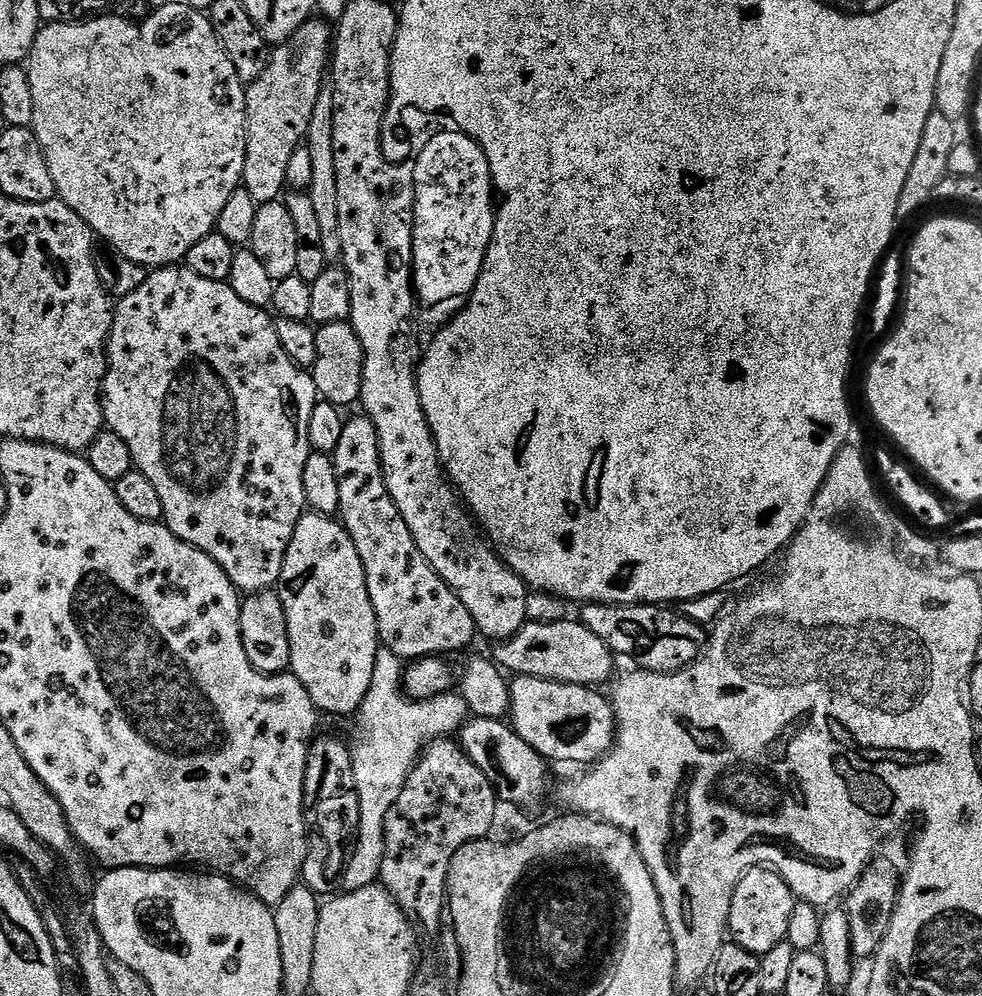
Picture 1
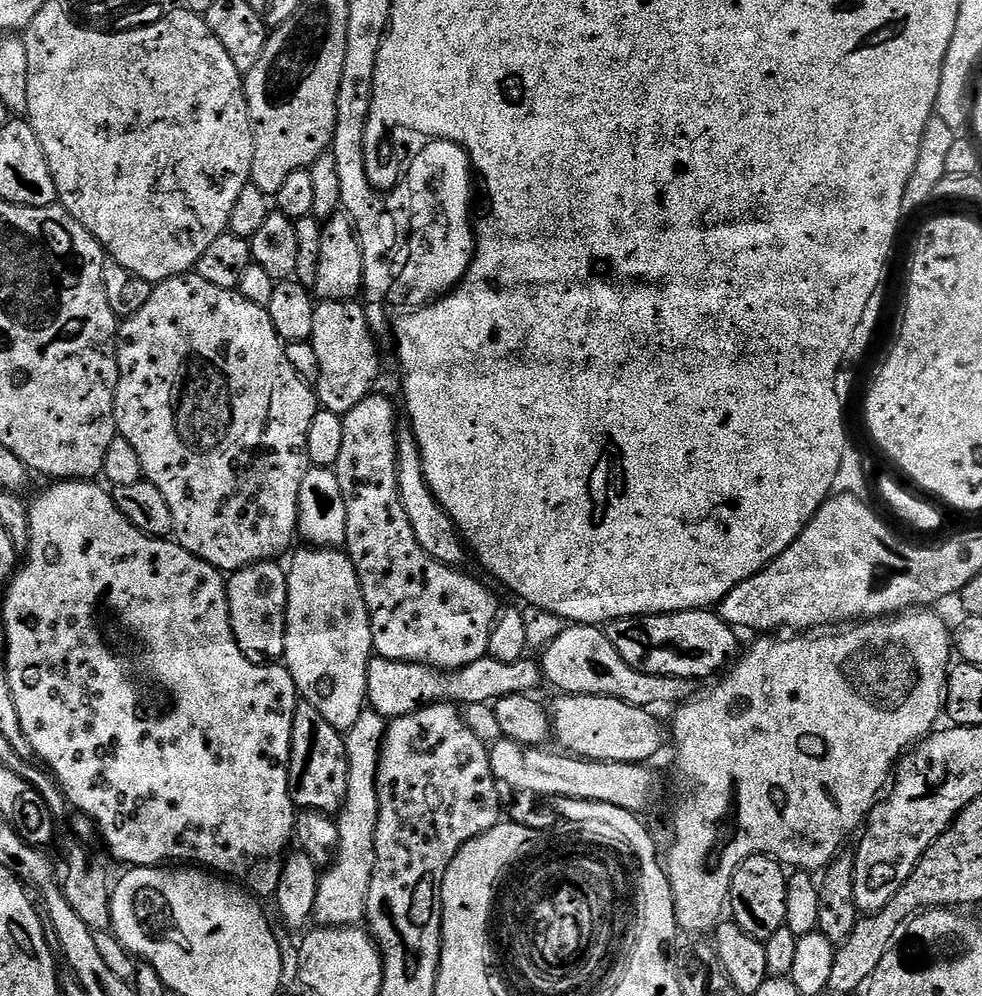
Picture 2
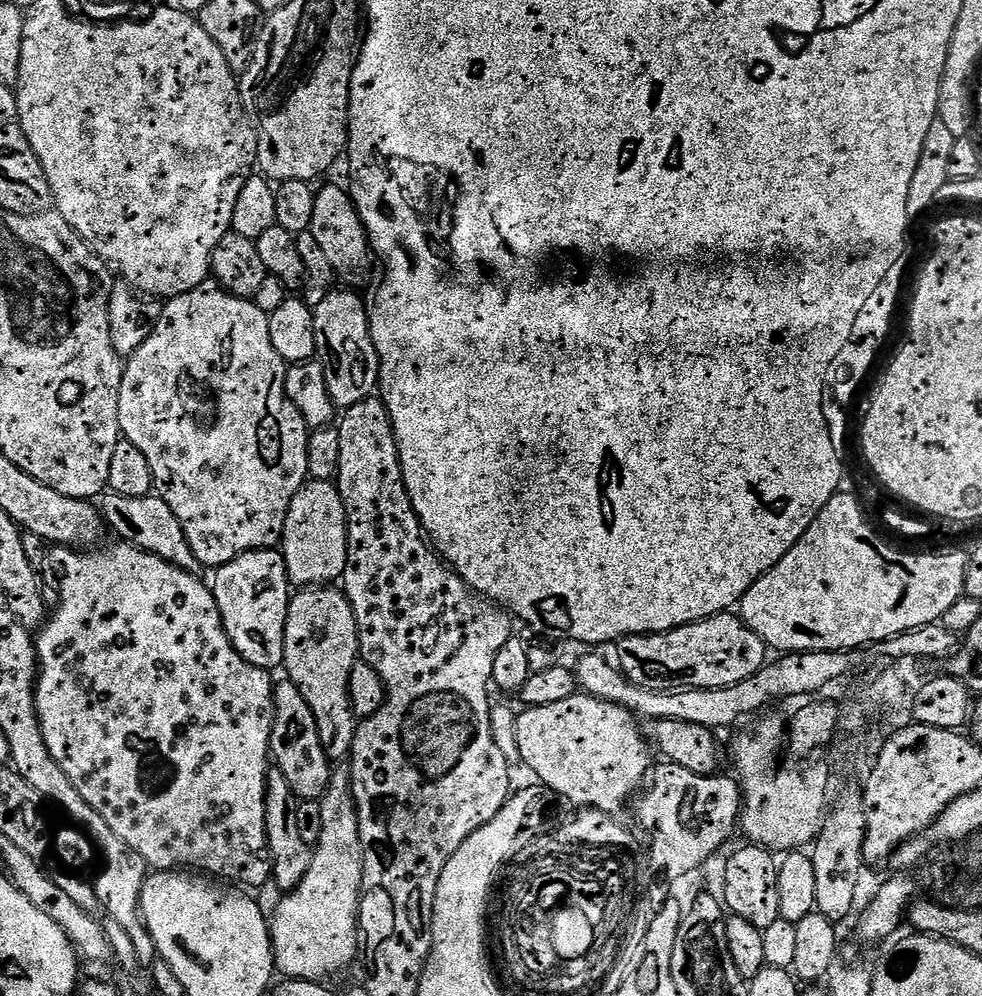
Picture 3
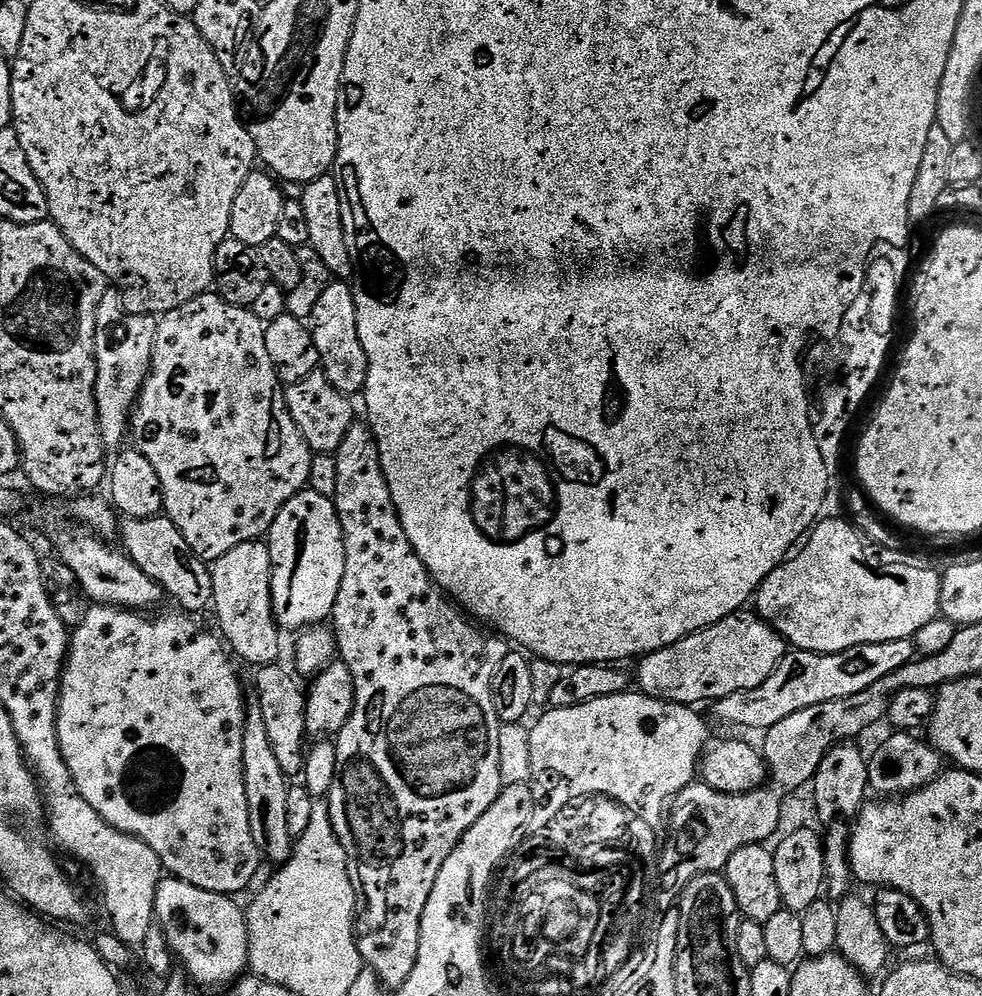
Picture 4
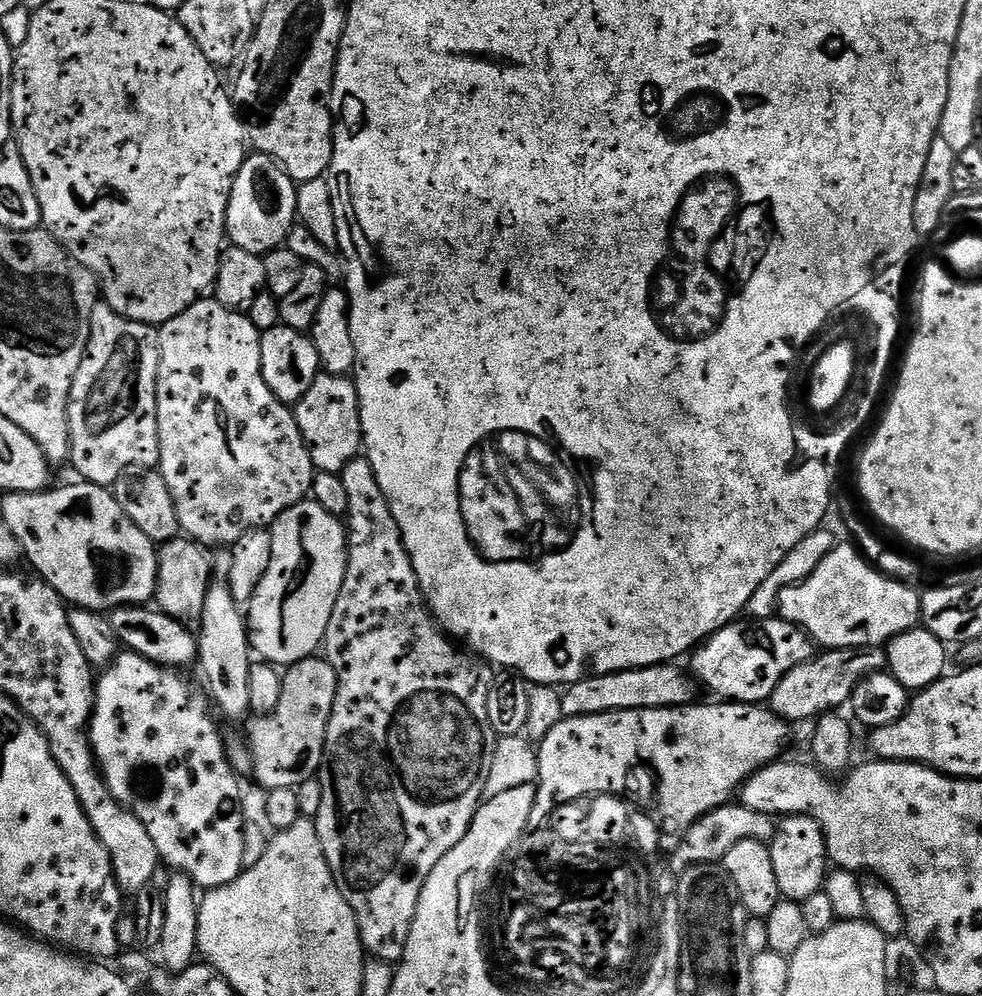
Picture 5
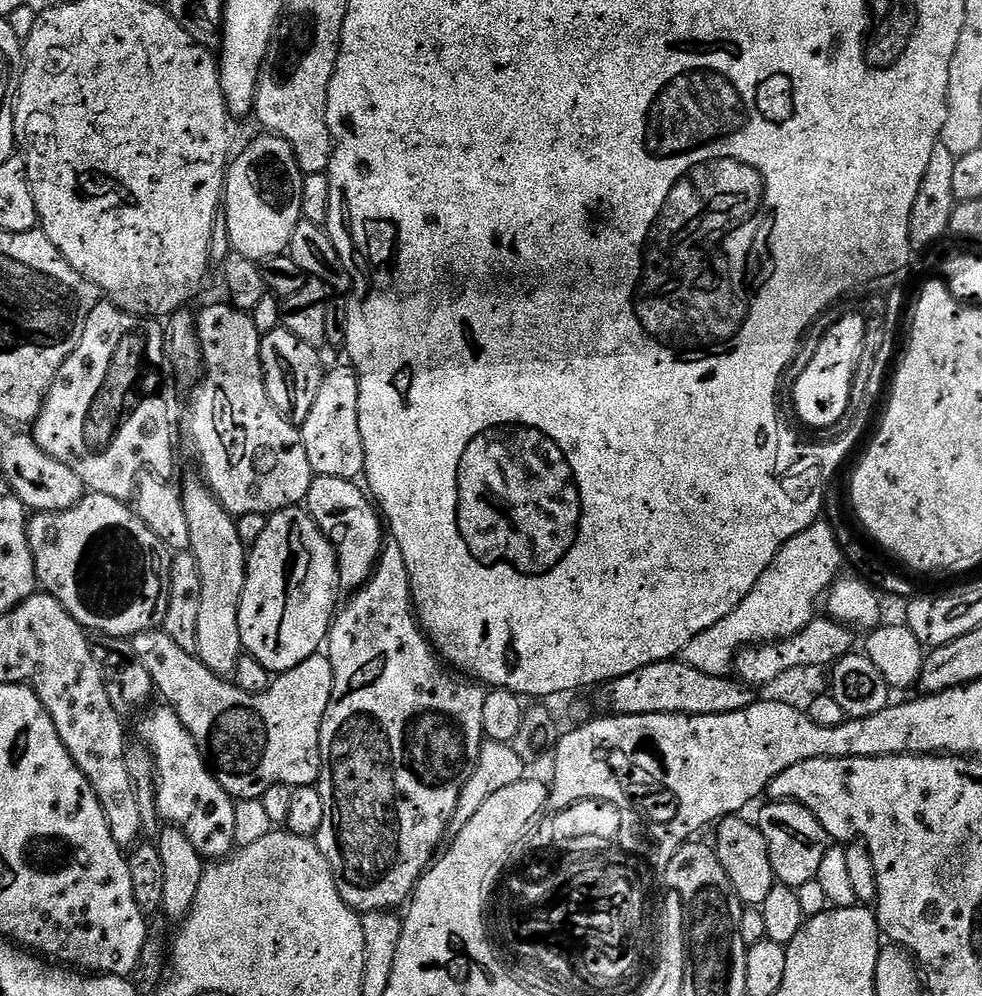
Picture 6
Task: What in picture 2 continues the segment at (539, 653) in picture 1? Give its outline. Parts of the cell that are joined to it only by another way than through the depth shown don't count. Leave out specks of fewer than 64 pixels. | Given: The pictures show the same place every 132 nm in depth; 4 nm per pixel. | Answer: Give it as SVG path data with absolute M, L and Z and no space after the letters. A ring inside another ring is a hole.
M591 624L568 626L543 649L538 663L544 670L545 681L549 685L552 683L557 688L557 693L569 696L618 698L622 702L630 702L630 706L656 710L659 704L686 704L698 692L697 681L673 676L655 676L634 670L634 666L630 666L626 658L622 658L622 654L614 650L607 631Z

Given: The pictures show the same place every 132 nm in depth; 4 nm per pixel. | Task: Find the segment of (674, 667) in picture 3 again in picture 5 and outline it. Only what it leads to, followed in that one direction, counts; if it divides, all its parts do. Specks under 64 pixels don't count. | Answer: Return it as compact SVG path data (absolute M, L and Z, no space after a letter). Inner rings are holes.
M740 618L719 628L691 653L691 675L697 685L709 688L713 697L737 704L759 704L771 701L774 690L794 666L802 666L817 655L811 636L797 624L779 618Z

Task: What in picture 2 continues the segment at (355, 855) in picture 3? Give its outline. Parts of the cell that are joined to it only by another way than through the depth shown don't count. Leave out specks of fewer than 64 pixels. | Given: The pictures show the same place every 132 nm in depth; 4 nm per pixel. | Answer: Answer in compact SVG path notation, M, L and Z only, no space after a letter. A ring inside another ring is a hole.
M366 710L344 736L348 755L348 785L344 805L341 806L336 820L340 846L336 849L334 859L327 869L329 872L325 871L320 878L314 913L317 925L343 928L359 925L365 919L370 894L370 878L374 874L376 857L376 831L378 830L376 775L380 750L384 746L385 731L385 717Z

